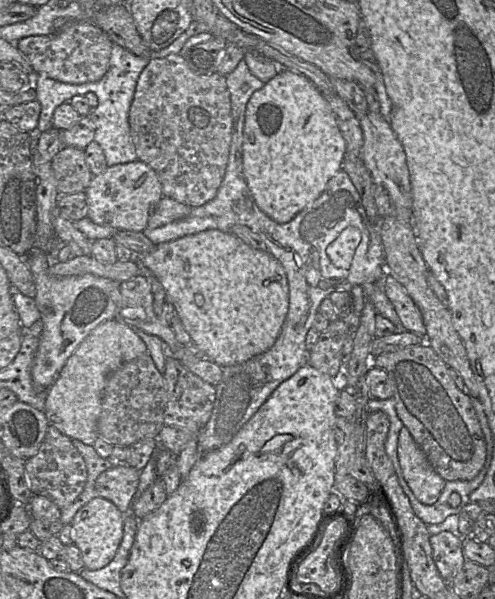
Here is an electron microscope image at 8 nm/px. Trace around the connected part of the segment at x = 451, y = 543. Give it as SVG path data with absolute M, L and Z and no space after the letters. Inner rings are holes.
M445 530L431 534L430 545L433 561L440 576L446 582L451 582L465 562L462 549L463 538L458 533Z

